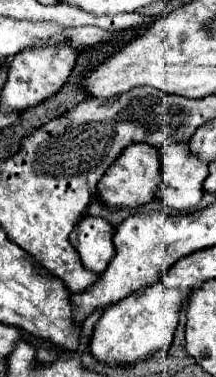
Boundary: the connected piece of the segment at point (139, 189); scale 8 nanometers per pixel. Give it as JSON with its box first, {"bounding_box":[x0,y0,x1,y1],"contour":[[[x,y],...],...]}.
{"bounding_box":[97,143,161,209],"contour":[[[133,143],[105,171],[105,175],[97,183],[97,191],[99,191],[99,199],[105,205],[123,209],[123,207],[141,207],[151,203],[157,195],[159,185],[161,185],[161,155],[157,147],[151,147],[147,143]]]}

